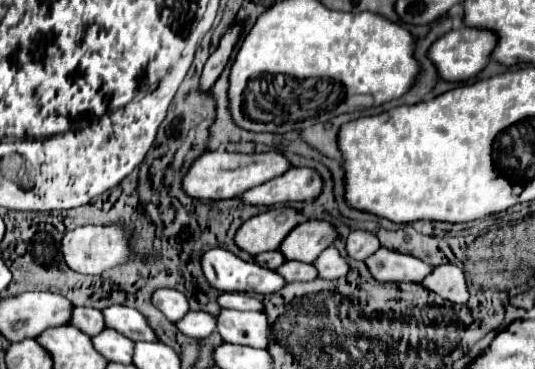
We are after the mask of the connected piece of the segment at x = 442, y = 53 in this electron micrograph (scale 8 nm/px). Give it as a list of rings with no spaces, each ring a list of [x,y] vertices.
[[[459,27],[443,37],[439,37],[427,51],[427,57],[433,61],[437,69],[437,77],[441,81],[467,81],[475,77],[487,63],[489,55],[497,43],[497,37],[491,31],[485,29],[471,29],[471,27]]]

